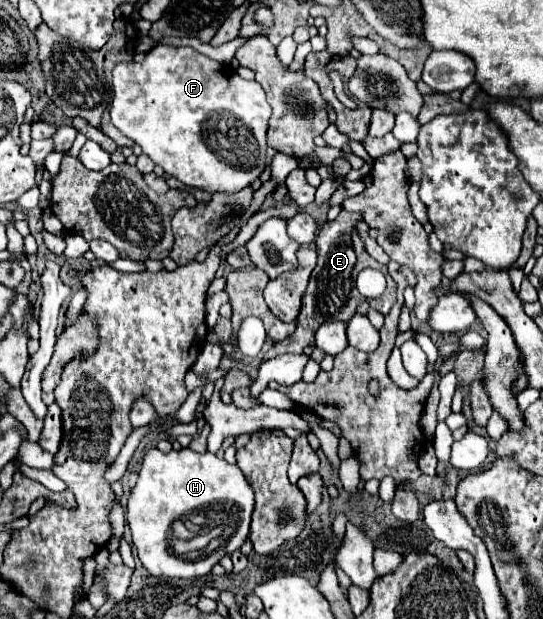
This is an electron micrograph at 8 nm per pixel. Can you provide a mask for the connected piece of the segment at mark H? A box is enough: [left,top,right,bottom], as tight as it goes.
[127,448,253,578]

